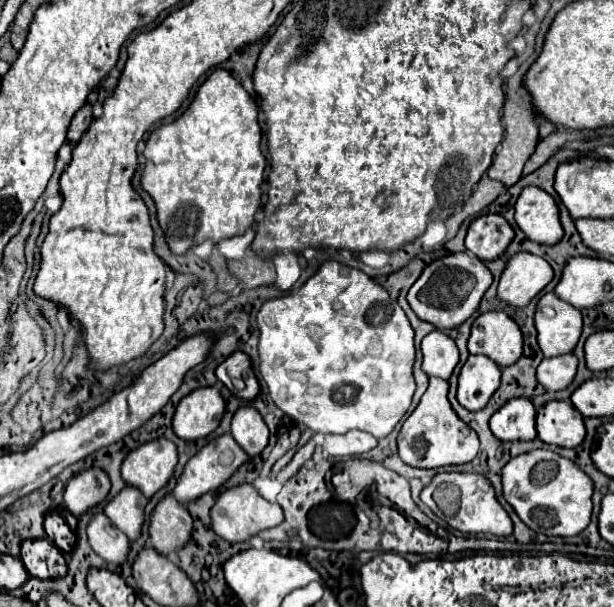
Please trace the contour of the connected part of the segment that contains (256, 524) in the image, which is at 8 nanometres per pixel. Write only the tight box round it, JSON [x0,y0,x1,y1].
[210,483,284,543]

